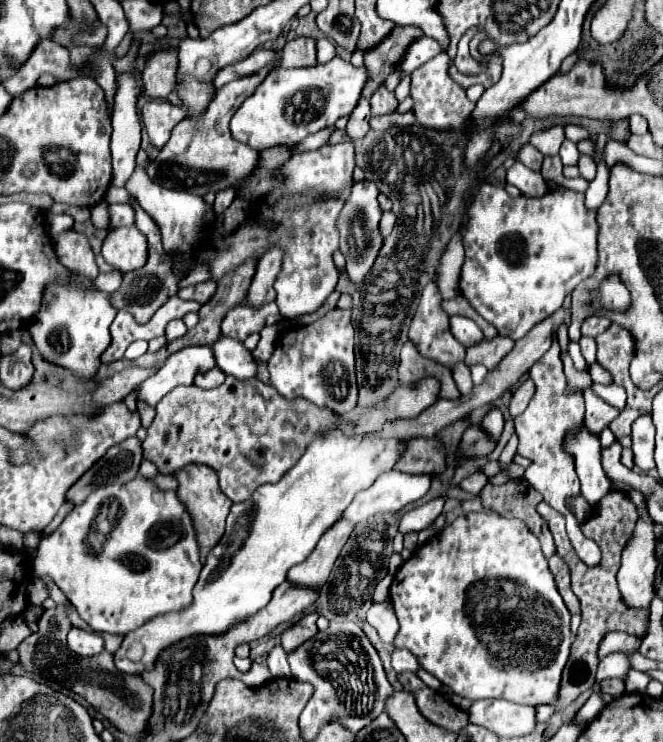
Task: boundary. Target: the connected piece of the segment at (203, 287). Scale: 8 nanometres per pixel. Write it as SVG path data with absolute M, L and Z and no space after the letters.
M205 281L205 283L193 285L193 287L181 289L181 291L179 291L179 297L181 297L181 299L193 299L193 301L205 305L205 303L215 295L215 289L217 289L217 283L215 283L215 281Z

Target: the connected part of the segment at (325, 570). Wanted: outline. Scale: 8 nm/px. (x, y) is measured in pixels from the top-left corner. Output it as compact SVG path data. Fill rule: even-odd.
M339 519L333 527L329 527L329 533L325 533L325 537L321 537L321 541L317 543L313 557L289 569L289 583L315 591L321 589L329 581L335 559L341 553L343 545L347 543L353 527L355 525L345 519Z

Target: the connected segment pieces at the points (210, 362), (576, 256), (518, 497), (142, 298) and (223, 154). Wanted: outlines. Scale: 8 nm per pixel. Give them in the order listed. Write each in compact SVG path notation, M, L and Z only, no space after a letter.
M209 345L185 347L169 355L167 363L135 389L137 401L143 401L155 407L157 401L163 395L167 395L171 389L175 389L177 385L193 385L193 379L197 373L205 373L215 365L217 363L213 359Z
M483 185L465 217L461 293L503 337L525 337L597 269L599 221L597 209L587 209L585 193L559 185L541 197L513 199L503 187Z
M513 479L503 485L487 483L481 491L483 503L507 519L521 519L529 531L539 539L545 559L555 553L551 531L545 519L535 511L535 505L543 499L525 479Z
M131 201L131 205L137 209L137 223L135 223L135 227L147 237L147 243L149 243L149 259L147 259L145 267L137 269L137 271L129 271L129 273L123 275L123 285L121 285L121 289L117 289L111 295L111 305L115 309L129 309L129 313L135 317L135 321L147 323L155 315L155 311L171 295L175 295L179 291L177 283L179 283L181 277L173 277L173 269L169 269L169 257L165 257L165 251L161 249L161 235L157 233L157 225L153 225L153 219L137 205L137 201Z
M261 69L261 73L255 73L253 77L241 77L227 83L217 91L215 99L209 103L207 111L201 117L185 117L183 121L179 121L173 127L169 143L161 149L161 155L147 163L145 171L149 179L159 181L159 185L163 187L205 195L209 191L217 193L219 189L235 187L235 179L241 181L243 177L247 177L255 169L259 153L231 137L229 119L245 101L245 97L249 97L249 93L253 93L253 89L265 79L265 73L269 73L269 69Z

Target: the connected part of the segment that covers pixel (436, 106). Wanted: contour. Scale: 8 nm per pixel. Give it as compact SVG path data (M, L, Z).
M439 53L419 69L411 73L411 99L415 101L413 111L417 121L423 127L435 129L435 131L453 131L459 129L461 123L467 121L471 111L475 109L475 103L467 99L465 89L459 87L447 73L449 69L449 57L447 53Z

